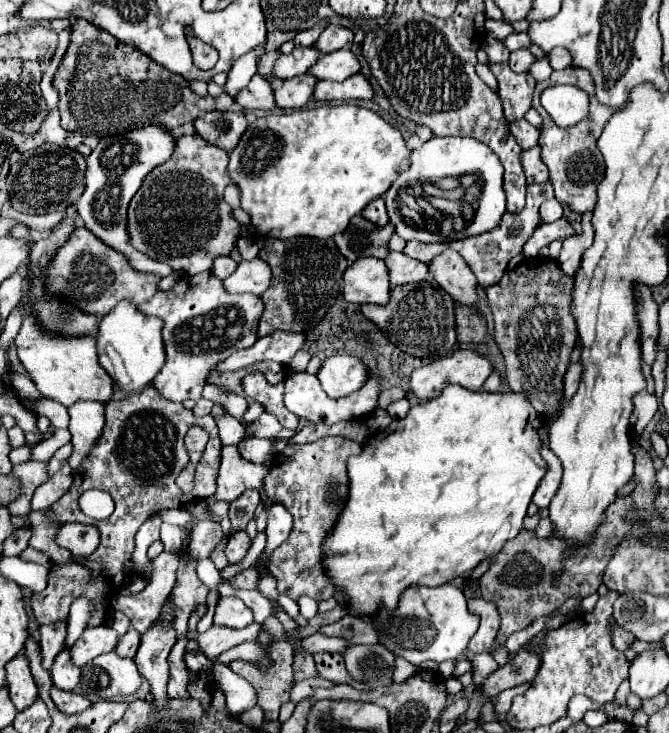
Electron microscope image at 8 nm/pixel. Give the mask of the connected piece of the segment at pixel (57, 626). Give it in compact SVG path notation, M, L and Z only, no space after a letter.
M58 620L46 626L40 626L40 648L44 668L52 668L56 656L66 648L68 638L68 620Z

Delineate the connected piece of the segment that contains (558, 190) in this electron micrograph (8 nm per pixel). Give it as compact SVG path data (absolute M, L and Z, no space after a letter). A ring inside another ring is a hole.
M568 68L564 72L554 72L550 76L548 82L540 82L536 86L536 94L534 94L534 108L540 112L540 116L544 118L542 124L542 134L540 134L540 148L542 148L542 160L550 170L550 182L554 186L554 194L560 202L568 204L572 210L576 212L586 212L586 210L594 210L596 204L596 188L604 178L604 158L596 146L596 140L600 136L600 130L604 128L604 124L608 122L608 118L612 114L618 112L618 108L612 106L604 106L598 102L596 98L596 90L594 90L594 82L588 70L584 68ZM560 82L572 82L576 86L580 86L582 90L586 90L590 94L590 114L586 120L578 122L572 128L560 128L552 122L552 118L548 116L548 112L542 108L540 104L540 92L552 84L560 84Z

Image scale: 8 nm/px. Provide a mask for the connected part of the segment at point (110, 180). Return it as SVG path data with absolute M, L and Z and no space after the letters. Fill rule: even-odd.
M148 124L144 128L136 128L136 130L130 130L126 134L102 138L98 142L98 146L92 150L92 154L86 158L86 162L88 162L88 166L86 166L86 190L76 204L78 214L80 214L80 218L84 220L84 224L90 232L94 232L108 246L126 254L126 258L132 262L132 266L140 272L154 272L154 274L162 274L162 276L168 276L168 274L174 272L170 266L164 266L162 262L152 262L150 258L144 258L144 254L132 250L132 246L128 242L128 232L126 232L128 202L132 200L136 190L142 186L142 180L146 178L146 174L152 172L156 166L168 162L174 148L176 148L176 138L172 136L172 132L168 128L164 128L160 124ZM104 188L120 188L120 206L118 208L116 208L116 192L108 192L108 196L112 200L110 204L104 204L104 206L98 204L98 194ZM104 208L112 210L112 212L116 210L116 214L110 216L108 224L98 220L102 214L108 214L108 212L100 212Z

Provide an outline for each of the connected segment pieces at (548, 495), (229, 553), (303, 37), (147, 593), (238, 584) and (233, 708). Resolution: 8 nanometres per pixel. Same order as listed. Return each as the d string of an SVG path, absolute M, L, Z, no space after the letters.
M548 444L542 446L542 458L548 462L548 476L542 478L532 502L538 504L540 508L548 508L552 498L556 496L556 490L560 488L560 482L562 482L562 464L560 460L556 458L556 454L552 454L552 450L548 448Z
M240 530L230 536L230 540L226 544L226 558L232 564L240 562L248 554L248 550L250 550L250 536L244 530Z
M320 20L316 26L312 26L312 28L304 30L304 32L300 32L300 34L296 34L294 44L296 46L312 46L318 40L318 36L324 32L324 28L326 28L326 24Z
M162 552L156 560L152 560L148 586L136 596L116 596L112 600L114 610L122 610L138 632L146 632L148 626L160 616L164 600L168 598L176 580L176 568L178 556Z
M254 566L243 570L229 580L230 585L235 589L254 590L258 584L259 572Z
M216 664L212 668L216 686L226 694L226 706L232 714L246 712L256 706L256 690L240 676L236 676L228 664Z

